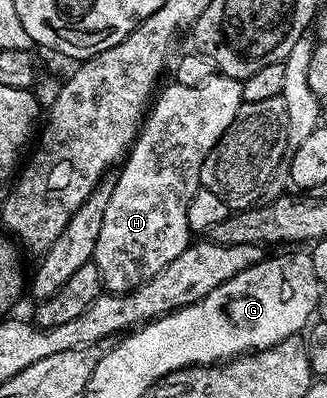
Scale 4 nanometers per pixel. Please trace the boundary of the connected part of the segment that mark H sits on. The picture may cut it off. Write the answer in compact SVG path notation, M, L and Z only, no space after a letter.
M221 74L209 76L196 86L170 82L161 92L162 89L149 105L144 123L121 165L122 173L114 180L112 198L108 198L108 210L104 210L104 223L100 226L100 238L96 238L92 263L100 270L102 287L106 292L128 292L152 278L152 274L160 274L172 258L184 254L186 247L192 243L188 206L199 190L204 158L208 158L224 130L232 126L232 118L236 118L244 103L242 81Z

